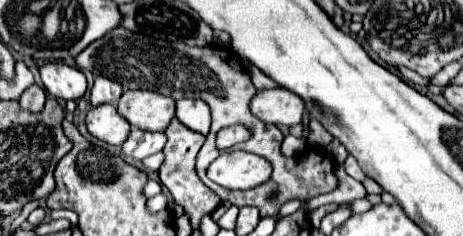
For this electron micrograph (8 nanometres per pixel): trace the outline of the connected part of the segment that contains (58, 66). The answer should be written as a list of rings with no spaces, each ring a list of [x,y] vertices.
[[[47,62],[41,66],[41,80],[45,90],[59,100],[79,100],[87,90],[83,72],[65,62]]]

